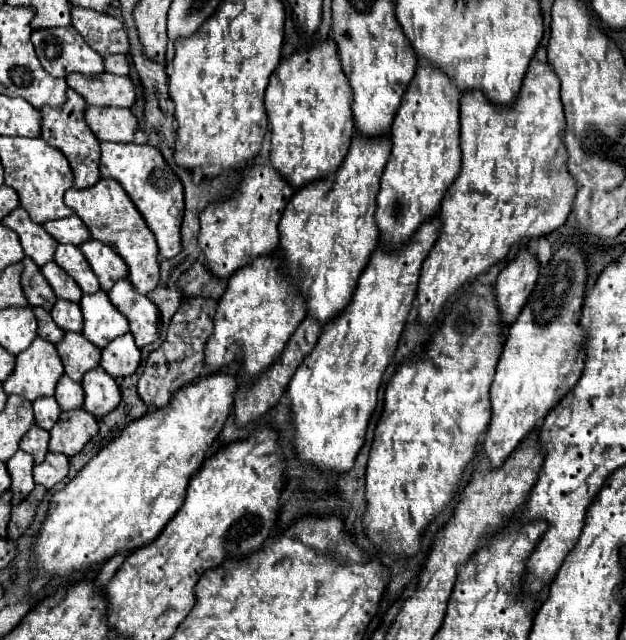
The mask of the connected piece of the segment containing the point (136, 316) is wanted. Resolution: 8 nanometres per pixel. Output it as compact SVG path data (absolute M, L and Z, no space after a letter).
M120 279L112 291L108 291L108 297L112 305L126 315L138 347L158 339L158 307L146 295L140 295L126 279Z

